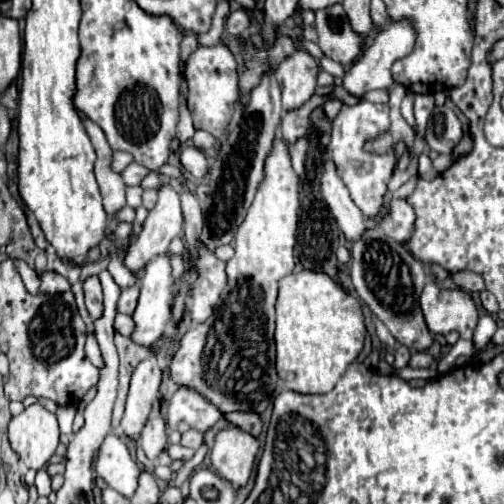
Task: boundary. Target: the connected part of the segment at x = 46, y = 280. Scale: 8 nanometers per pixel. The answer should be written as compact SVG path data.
M42 273L40 275L40 291L42 293L50 293L50 295L54 295L54 293L64 293L64 291L70 291L70 283L68 283L68 279L64 279L62 275L58 275L58 273Z

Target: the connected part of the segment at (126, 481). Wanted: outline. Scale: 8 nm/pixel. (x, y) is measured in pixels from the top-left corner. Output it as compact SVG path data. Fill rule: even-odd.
M114 431L108 433L104 443L98 447L94 457L94 471L124 497L132 497L138 487L140 469L136 461L132 461L126 443L122 443Z

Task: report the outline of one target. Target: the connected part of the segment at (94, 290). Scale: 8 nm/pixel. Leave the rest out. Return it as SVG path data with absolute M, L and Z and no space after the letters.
M92 275L84 283L84 297L86 297L86 309L92 319L98 319L102 315L102 285L98 283L98 277Z

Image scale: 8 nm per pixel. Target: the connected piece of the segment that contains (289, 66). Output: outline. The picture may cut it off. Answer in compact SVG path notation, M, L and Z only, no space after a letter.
M296 49L278 65L276 79L282 89L284 111L298 109L314 95L318 69L318 61L304 49Z

